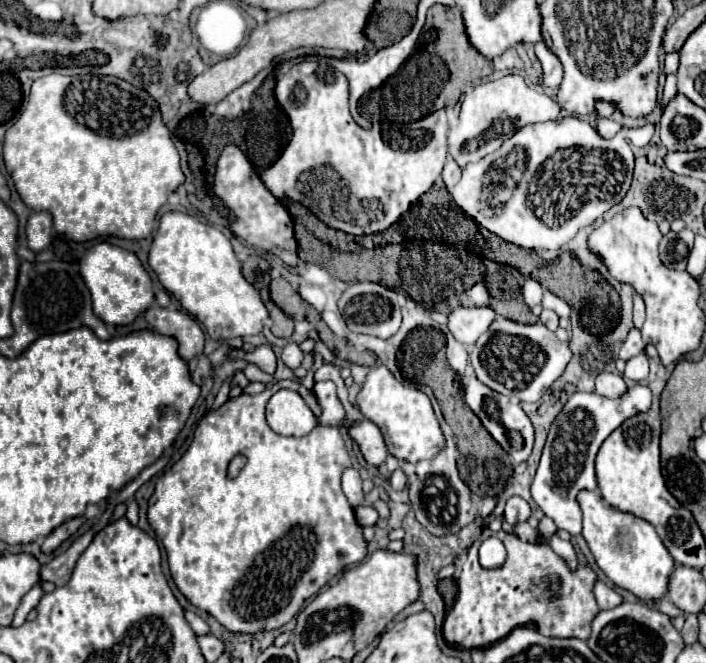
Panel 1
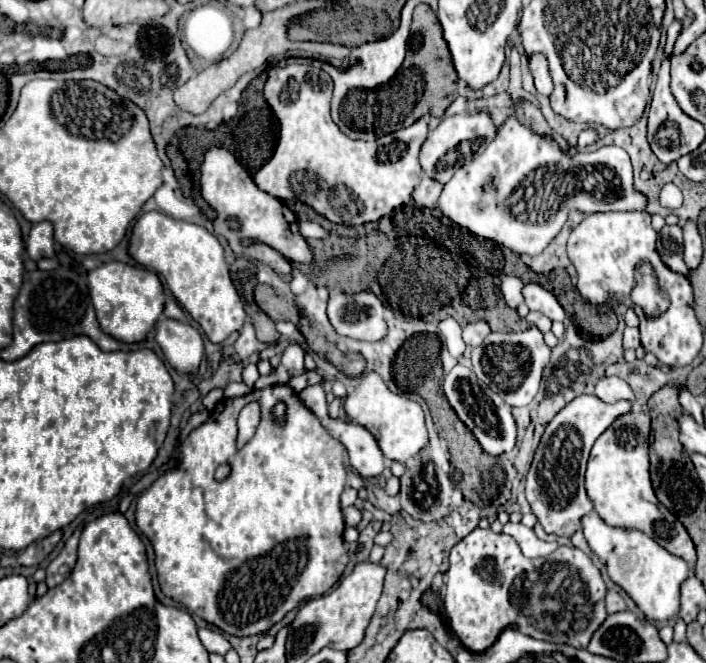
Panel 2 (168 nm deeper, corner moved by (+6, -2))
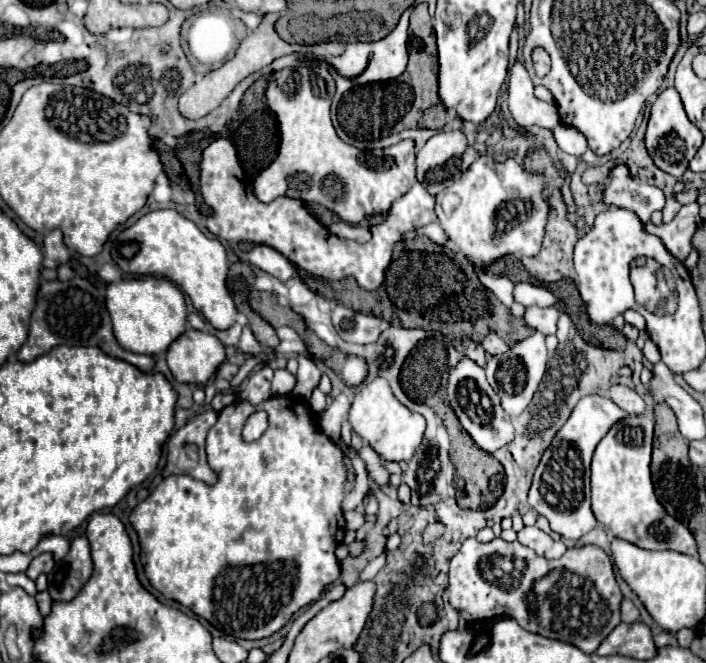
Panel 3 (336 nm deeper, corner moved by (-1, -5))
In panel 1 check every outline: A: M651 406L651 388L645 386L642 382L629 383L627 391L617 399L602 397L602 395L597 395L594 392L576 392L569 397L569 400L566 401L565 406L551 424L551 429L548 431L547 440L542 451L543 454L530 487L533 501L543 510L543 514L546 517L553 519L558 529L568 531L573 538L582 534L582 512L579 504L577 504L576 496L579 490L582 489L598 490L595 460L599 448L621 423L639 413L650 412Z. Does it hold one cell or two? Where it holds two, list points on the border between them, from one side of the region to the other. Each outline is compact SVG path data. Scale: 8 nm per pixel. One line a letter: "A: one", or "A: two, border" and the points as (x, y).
A: one

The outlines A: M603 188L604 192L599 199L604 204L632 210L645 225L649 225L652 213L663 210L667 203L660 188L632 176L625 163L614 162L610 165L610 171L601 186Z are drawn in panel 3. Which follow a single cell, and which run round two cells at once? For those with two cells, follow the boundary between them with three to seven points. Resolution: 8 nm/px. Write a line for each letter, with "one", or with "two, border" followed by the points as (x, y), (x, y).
A: one

